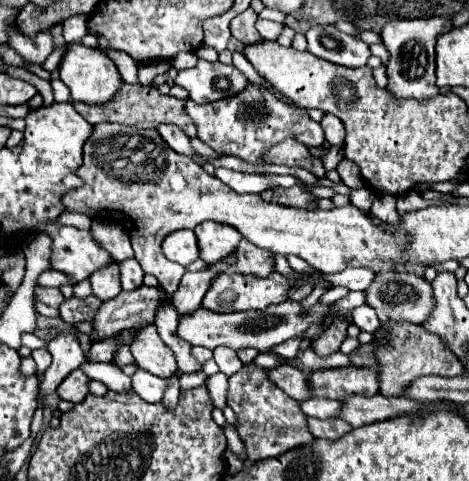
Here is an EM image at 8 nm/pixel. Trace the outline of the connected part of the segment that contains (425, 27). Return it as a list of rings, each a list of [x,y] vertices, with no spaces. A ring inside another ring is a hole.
[[[424,17],[424,19],[402,19],[402,21],[388,21],[382,29],[382,43],[390,51],[390,61],[386,67],[388,73],[388,89],[396,97],[416,97],[426,99],[438,95],[436,87],[436,61],[434,61],[434,43],[440,33],[452,29],[450,17]]]

